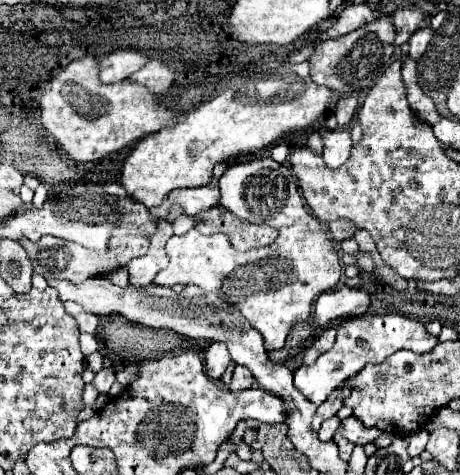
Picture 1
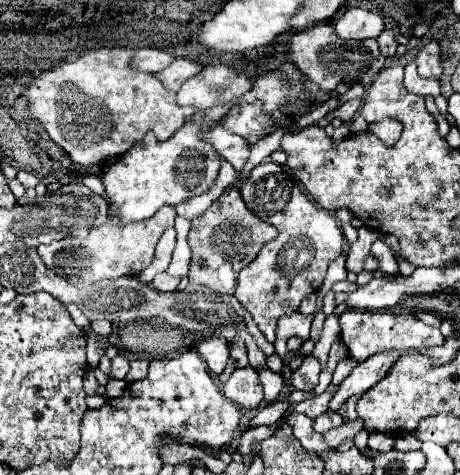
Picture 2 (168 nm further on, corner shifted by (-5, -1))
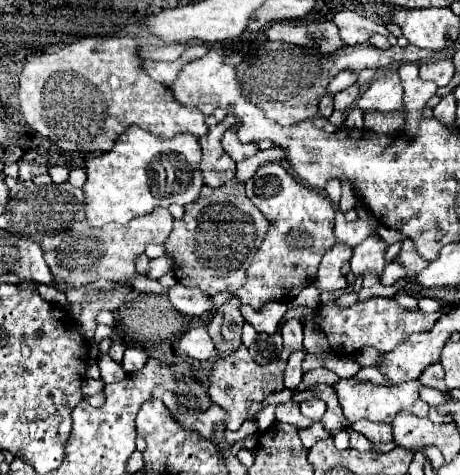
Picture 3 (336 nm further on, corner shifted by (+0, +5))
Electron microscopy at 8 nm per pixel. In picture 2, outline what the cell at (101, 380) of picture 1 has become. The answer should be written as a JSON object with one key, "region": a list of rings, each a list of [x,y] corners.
{"region":[[[117,356],[111,362],[111,374],[109,374],[109,378],[125,378],[127,370],[129,370],[129,362],[123,356]]]}

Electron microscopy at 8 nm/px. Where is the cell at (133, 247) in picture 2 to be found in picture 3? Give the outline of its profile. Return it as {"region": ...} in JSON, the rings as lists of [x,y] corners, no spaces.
{"region":[[[156,208],[154,212],[134,218],[132,222],[128,222],[124,226],[106,224],[102,228],[94,228],[86,220],[82,220],[76,226],[72,226],[70,230],[44,238],[42,252],[44,252],[50,272],[56,278],[66,280],[68,286],[72,286],[72,288],[86,286],[86,284],[92,284],[92,282],[104,278],[104,280],[112,280],[112,282],[130,280],[134,284],[134,288],[144,294],[162,294],[164,288],[160,286],[160,282],[152,282],[134,270],[134,260],[138,254],[144,252],[144,248],[148,244],[152,244],[152,242],[164,244],[172,230],[172,222],[174,222],[174,218],[166,208]]]}

